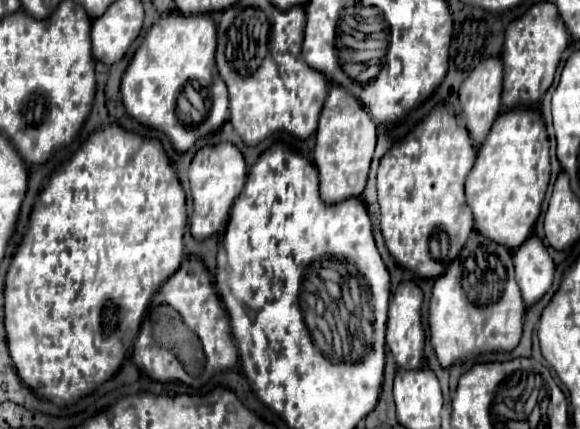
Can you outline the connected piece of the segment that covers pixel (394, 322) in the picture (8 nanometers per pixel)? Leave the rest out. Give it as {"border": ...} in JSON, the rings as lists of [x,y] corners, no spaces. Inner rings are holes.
{"border":[[[404,281],[398,285],[388,311],[388,329],[386,329],[386,345],[392,351],[396,365],[406,367],[408,371],[420,369],[422,365],[422,349],[424,349],[424,329],[422,329],[422,289],[412,281]]]}

